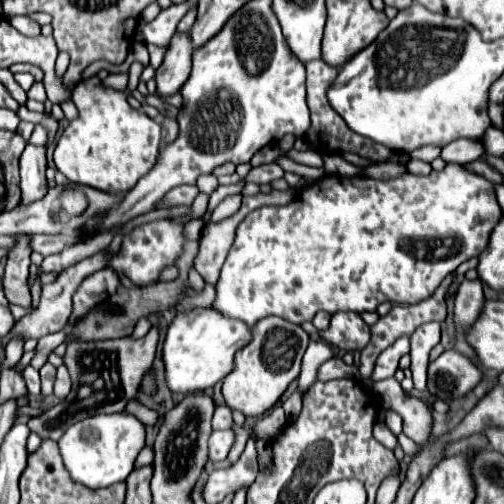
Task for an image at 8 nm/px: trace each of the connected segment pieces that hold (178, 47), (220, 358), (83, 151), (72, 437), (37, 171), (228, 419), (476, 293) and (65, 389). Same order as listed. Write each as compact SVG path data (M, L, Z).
M175 32L165 52L163 64L155 74L157 94L167 96L181 90L181 86L187 82L191 74L191 54L193 54L193 44L189 32Z
M213 306L177 312L163 344L165 380L171 392L195 394L215 386L235 370L235 354L251 342L251 328L235 318L223 316Z
M89 78L89 80L81 80L75 90L73 90L73 98L71 98L79 110L79 118L69 122L69 126L65 128L61 140L57 142L53 160L59 172L63 172L67 176L69 182L73 184L85 184L85 186L93 186L97 190L105 190L109 194L117 194L117 192L129 192L137 180L141 176L145 176L157 160L157 152L161 146L161 124L157 124L155 120L151 120L147 114L143 114L141 110L135 110L129 106L127 102L127 92L125 90L115 90L115 88L105 88L101 86L99 78Z
M97 414L65 430L59 440L63 462L73 480L89 488L107 488L123 482L135 466L135 458L145 446L145 426L131 414Z
M27 146L21 154L21 206L41 200L47 192L45 148Z
M217 406L213 414L213 430L227 430L233 428L233 416L227 406Z
M463 280L459 286L457 298L455 298L455 330L457 338L463 338L463 330L479 316L485 298L483 294L483 282L477 280Z
M59 366L57 368L57 380L55 380L55 388L53 388L53 394L55 398L65 398L71 390L71 380L69 380L69 372L65 366Z

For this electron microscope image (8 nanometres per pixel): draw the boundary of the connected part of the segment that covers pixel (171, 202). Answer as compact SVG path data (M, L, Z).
M177 186L173 190L169 190L163 200L159 202L159 208L173 208L173 206L189 206L195 196L199 194L197 186Z

